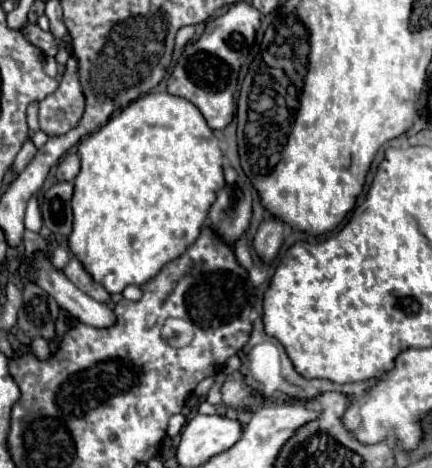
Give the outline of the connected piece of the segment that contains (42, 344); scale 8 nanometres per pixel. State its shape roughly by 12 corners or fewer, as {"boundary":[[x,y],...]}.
{"boundary":[[42,337],[32,339],[32,351],[46,359],[50,353],[48,341]]}

